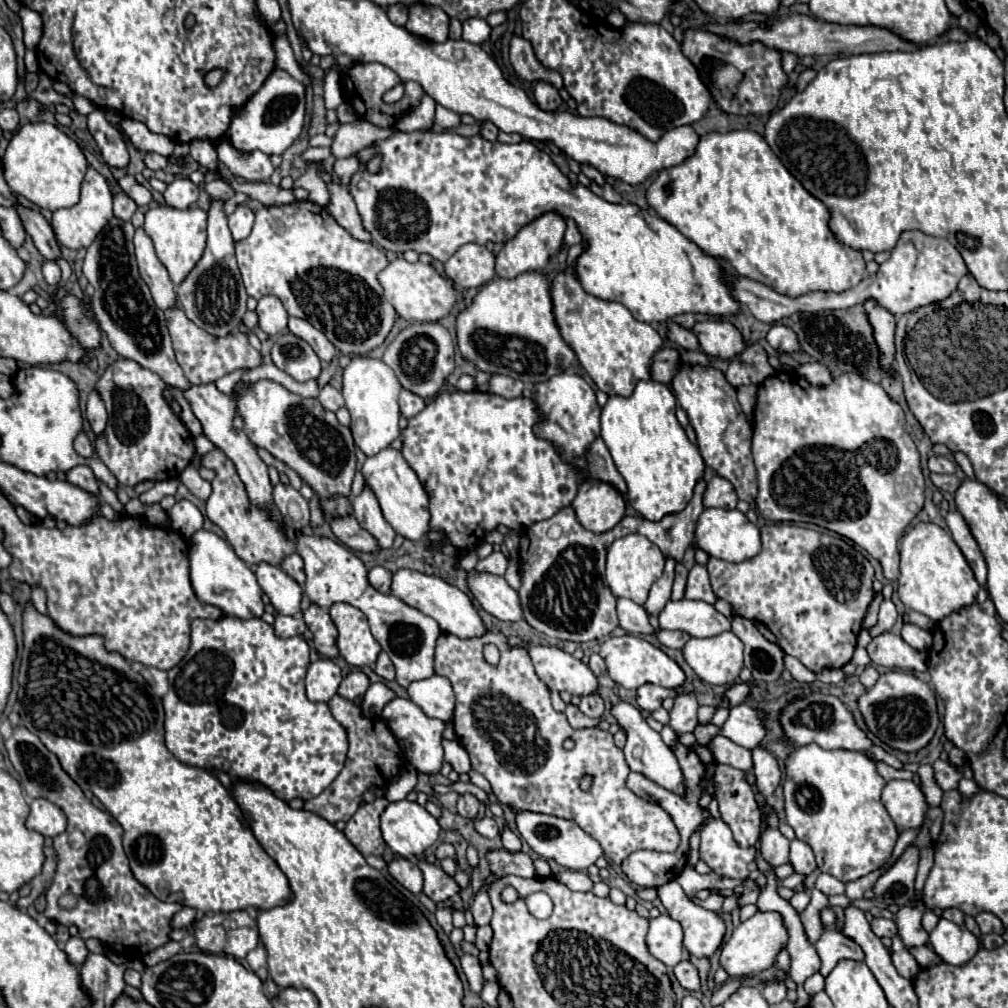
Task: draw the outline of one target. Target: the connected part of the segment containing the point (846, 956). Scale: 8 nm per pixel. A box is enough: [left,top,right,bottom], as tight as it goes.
[814,930,864,978]

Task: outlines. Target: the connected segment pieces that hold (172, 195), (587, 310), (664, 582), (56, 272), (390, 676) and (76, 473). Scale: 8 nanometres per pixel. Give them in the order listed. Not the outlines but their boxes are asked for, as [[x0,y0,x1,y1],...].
[[164,178,198,210],[552,244,664,396],[644,556,676,616],[42,260,60,284],[374,652,396,680],[66,466,98,494]]

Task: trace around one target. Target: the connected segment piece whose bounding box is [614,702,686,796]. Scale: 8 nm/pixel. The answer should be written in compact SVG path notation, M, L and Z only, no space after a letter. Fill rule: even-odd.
M618 702L618 706L614 706L614 716L616 716L618 724L626 730L626 736L628 736L628 744L624 746L624 754L626 754L626 762L628 762L630 770L632 772L638 772L638 774L644 774L654 784L658 784L658 786L662 786L662 788L678 794L678 796L684 796L686 794L686 780L682 776L682 768L678 764L678 758L662 742L660 734L654 732L644 722L642 712L638 708L634 708L632 704L628 704L628 702Z

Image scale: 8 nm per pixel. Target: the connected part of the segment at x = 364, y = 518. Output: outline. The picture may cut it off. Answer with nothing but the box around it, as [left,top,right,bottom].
[352,488,396,548]

